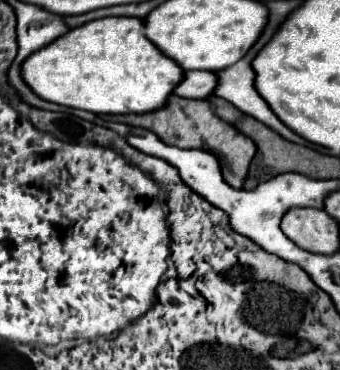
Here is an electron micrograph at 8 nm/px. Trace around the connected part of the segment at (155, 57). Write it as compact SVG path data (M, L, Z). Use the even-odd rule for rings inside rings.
M100 18L72 28L60 40L32 52L22 62L20 74L42 100L94 114L138 114L162 108L184 70L144 36L140 18Z

